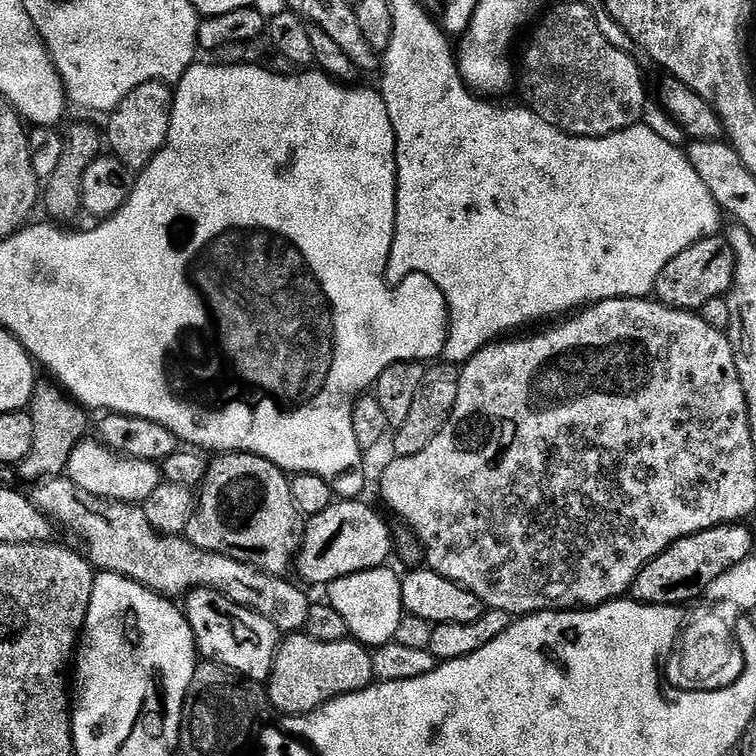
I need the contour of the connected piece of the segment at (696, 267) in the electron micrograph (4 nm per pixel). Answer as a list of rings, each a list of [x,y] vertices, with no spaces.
[[[705,238],[698,244],[691,244],[682,254],[678,254],[660,271],[656,279],[654,296],[663,307],[677,312],[696,312],[714,298],[724,296],[732,286],[735,257],[725,241]]]

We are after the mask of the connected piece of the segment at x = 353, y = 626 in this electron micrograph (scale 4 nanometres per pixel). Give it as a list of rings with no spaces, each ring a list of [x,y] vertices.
[[[381,566],[368,572],[360,572],[346,579],[338,579],[327,585],[326,592],[333,596],[330,606],[345,622],[353,639],[366,648],[385,647],[396,637],[404,618],[401,600],[401,579],[394,576],[387,567]]]

